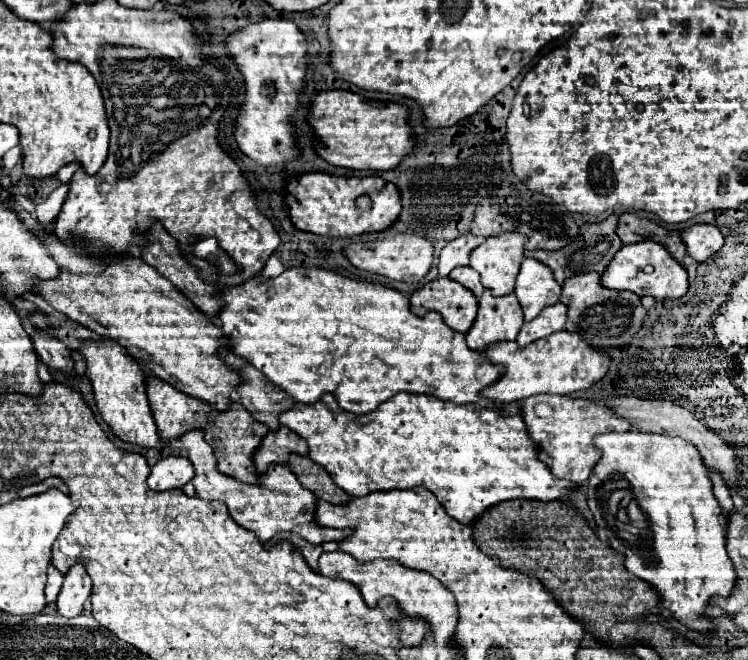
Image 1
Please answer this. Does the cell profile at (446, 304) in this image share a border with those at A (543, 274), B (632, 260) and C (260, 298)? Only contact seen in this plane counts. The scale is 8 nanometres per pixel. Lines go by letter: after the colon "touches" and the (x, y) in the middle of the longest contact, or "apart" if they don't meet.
A: apart
B: apart
C: touches (435, 312)

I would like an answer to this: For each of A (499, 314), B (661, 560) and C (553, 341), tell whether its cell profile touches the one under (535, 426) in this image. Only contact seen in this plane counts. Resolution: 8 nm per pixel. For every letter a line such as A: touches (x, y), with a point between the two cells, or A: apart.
A: apart
B: touches (600, 448)
C: touches (544, 393)

